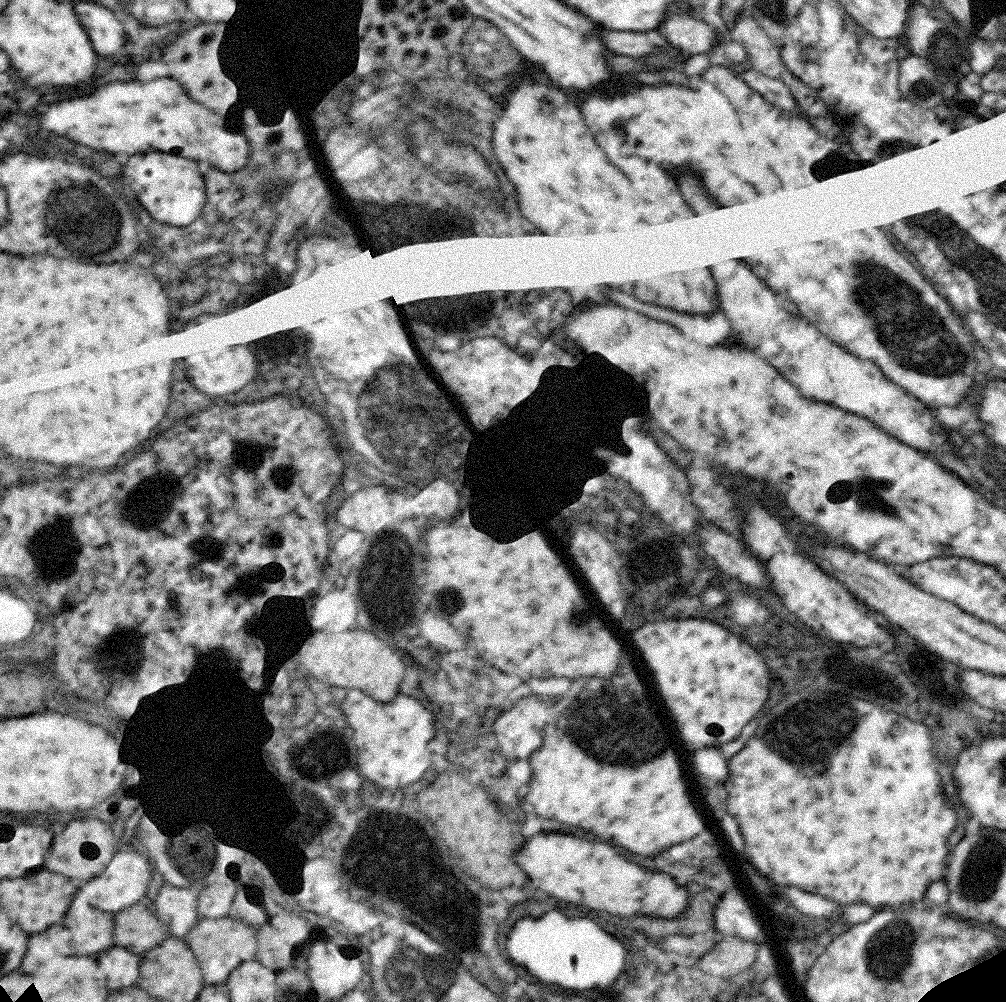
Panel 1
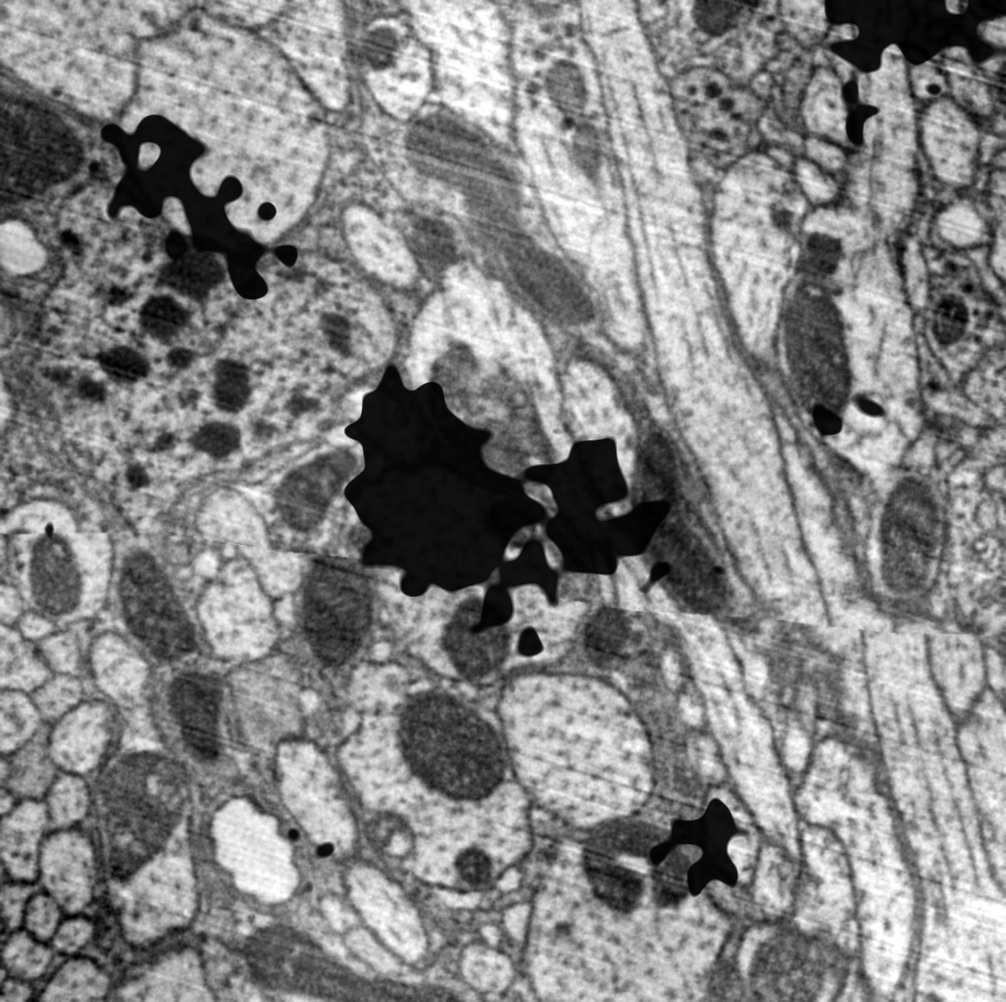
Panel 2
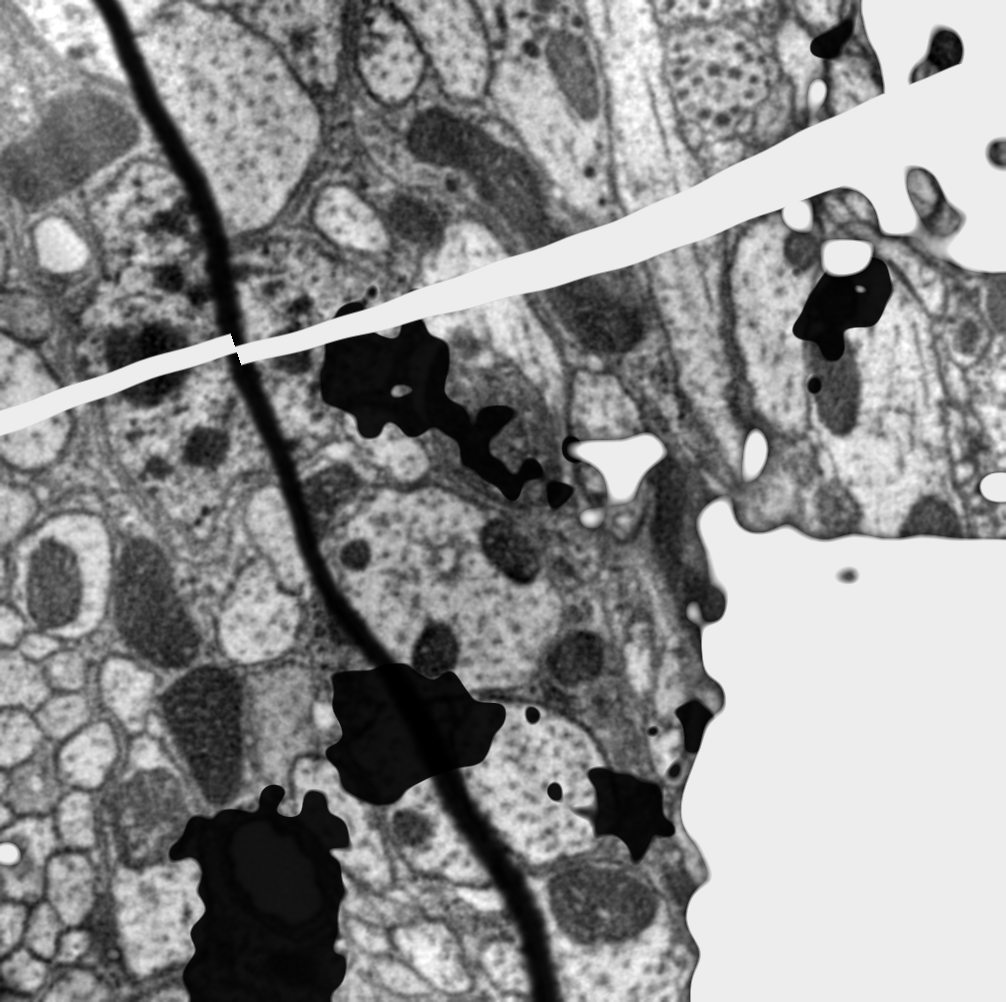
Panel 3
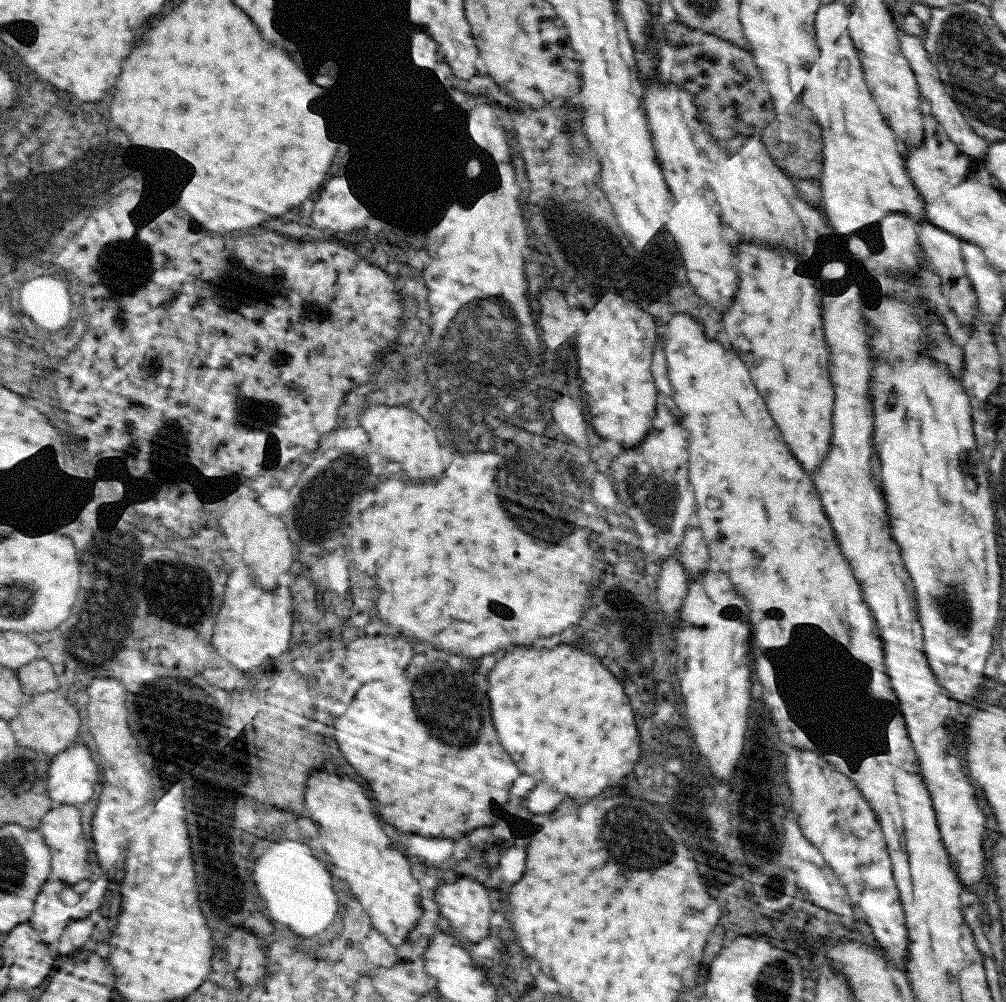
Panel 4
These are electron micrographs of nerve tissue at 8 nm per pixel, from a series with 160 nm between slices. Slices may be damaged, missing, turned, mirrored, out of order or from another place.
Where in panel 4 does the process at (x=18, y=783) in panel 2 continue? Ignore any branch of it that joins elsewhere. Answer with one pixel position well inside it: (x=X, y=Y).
(x=21, y=797)

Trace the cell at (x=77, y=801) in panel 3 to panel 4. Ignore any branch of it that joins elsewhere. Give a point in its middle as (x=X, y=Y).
(x=63, y=830)

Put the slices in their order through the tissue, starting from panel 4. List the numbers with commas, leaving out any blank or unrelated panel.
4, 1, 3, 2

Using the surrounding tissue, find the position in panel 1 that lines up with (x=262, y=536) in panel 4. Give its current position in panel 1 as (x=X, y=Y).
(x=356, y=648)

